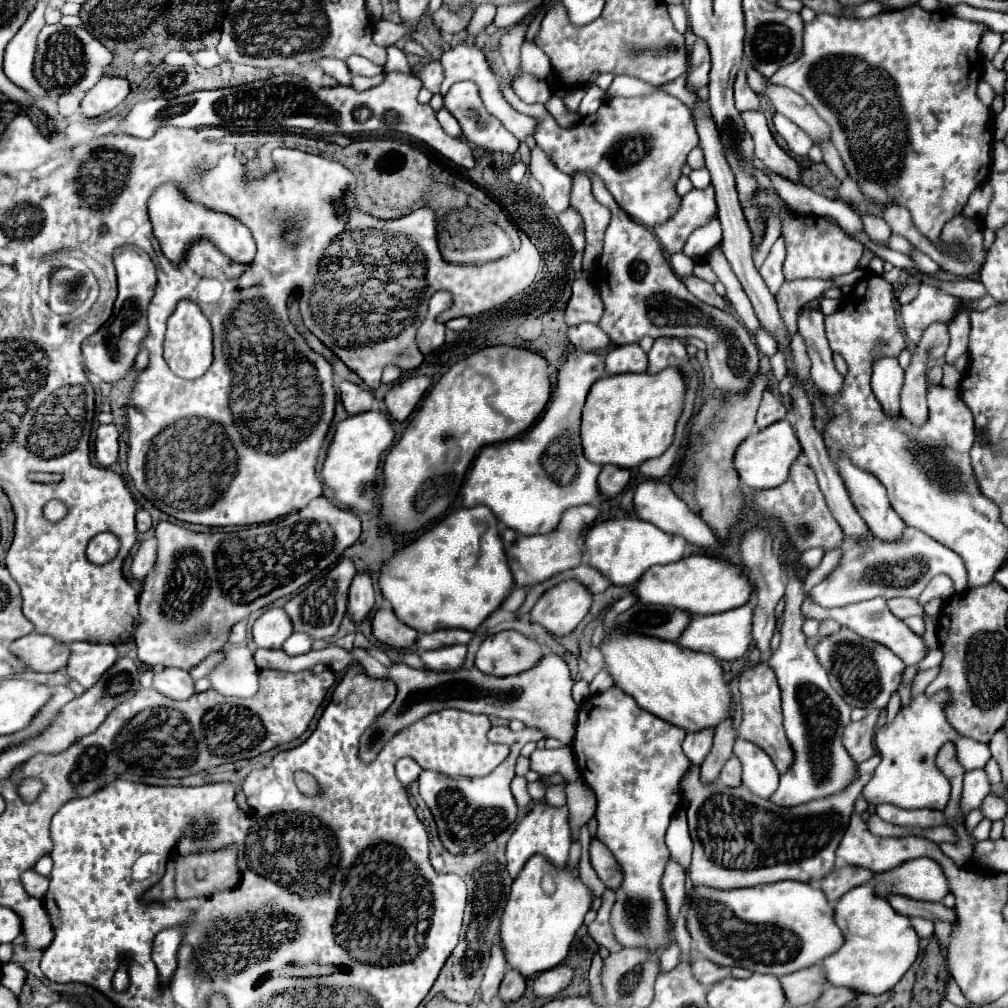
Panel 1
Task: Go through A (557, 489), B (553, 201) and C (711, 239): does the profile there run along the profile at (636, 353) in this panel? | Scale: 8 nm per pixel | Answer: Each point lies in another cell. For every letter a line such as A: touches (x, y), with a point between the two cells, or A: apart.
A: touches (604, 364)
B: apart
C: apart

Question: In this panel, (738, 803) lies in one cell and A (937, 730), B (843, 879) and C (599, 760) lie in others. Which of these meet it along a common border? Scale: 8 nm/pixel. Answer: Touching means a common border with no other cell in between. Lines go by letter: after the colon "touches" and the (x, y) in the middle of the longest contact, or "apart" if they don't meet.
A: touches (874, 772)
B: touches (826, 874)
C: touches (681, 780)

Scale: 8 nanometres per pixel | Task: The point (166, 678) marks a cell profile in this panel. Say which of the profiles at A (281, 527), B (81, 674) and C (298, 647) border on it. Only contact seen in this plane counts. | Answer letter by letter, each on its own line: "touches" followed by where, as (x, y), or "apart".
A: touches (175, 667)
B: apart
C: apart

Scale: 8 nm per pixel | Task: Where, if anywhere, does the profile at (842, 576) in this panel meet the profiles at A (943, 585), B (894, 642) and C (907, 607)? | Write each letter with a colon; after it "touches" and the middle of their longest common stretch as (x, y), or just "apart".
A: touches (934, 577)
B: touches (855, 602)
C: touches (902, 597)

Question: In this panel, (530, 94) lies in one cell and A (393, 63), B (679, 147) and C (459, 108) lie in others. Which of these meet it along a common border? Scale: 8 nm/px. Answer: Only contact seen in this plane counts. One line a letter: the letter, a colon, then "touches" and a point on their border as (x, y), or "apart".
A: apart
B: touches (521, 98)
C: apart

